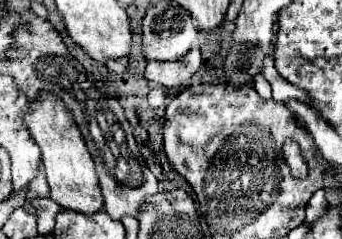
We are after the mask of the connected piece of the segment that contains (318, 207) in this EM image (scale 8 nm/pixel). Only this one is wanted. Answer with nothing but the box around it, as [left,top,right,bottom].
[306,191,326,223]

